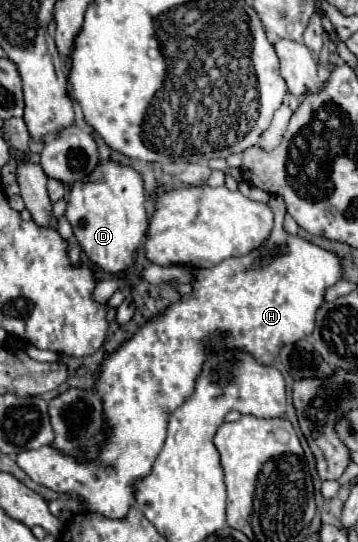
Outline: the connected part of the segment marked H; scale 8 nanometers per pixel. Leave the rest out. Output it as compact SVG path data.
M270 197L268 205L274 213L274 227L264 241L264 247L250 251L246 257L226 259L212 269L200 269L190 295L148 319L128 341L100 363L96 393L102 401L106 441L100 445L98 457L92 461L66 457L52 445L44 445L34 451L20 451L16 463L34 483L48 489L74 489L74 497L80 497L86 507L85 512L98 513L108 519L126 519L134 505L136 481L150 475L152 463L162 451L172 411L194 393L194 383L208 359L206 341L210 341L210 347L216 353L238 349L250 353L260 365L272 365L282 347L306 339L314 331L316 311L324 301L326 289L342 279L342 261L336 253L284 231L282 219L286 215L286 207L280 197Z

